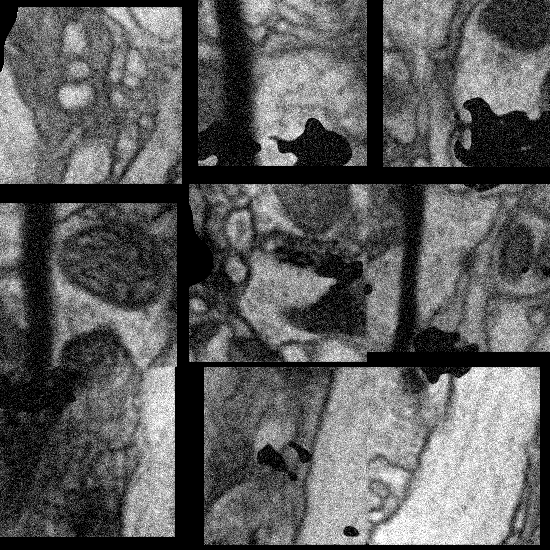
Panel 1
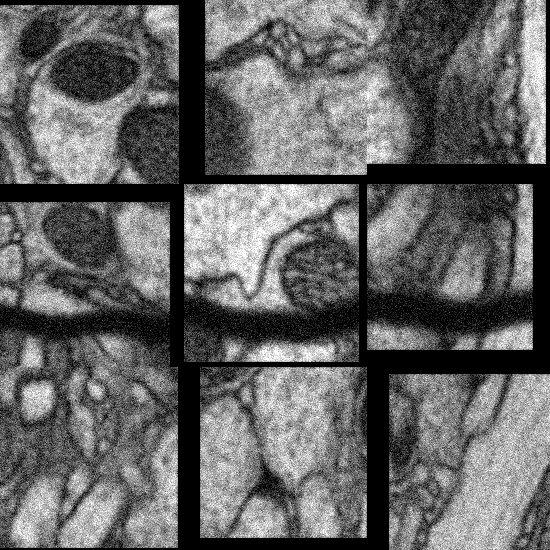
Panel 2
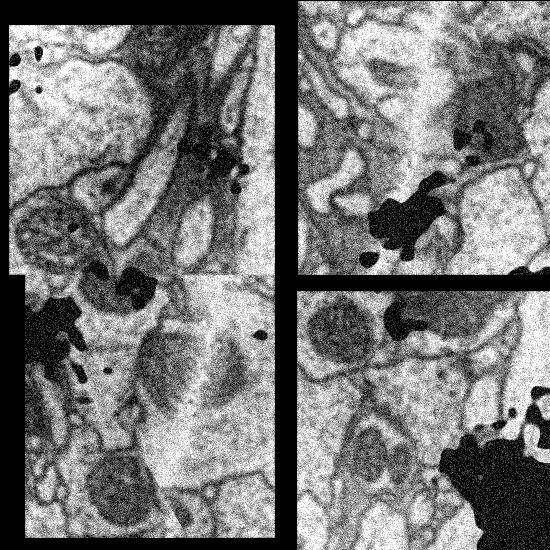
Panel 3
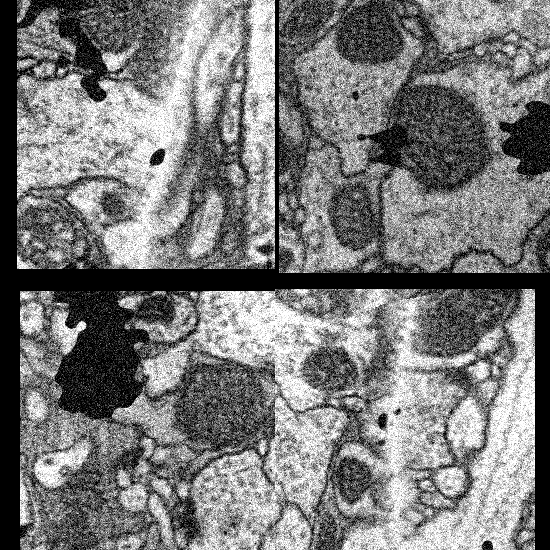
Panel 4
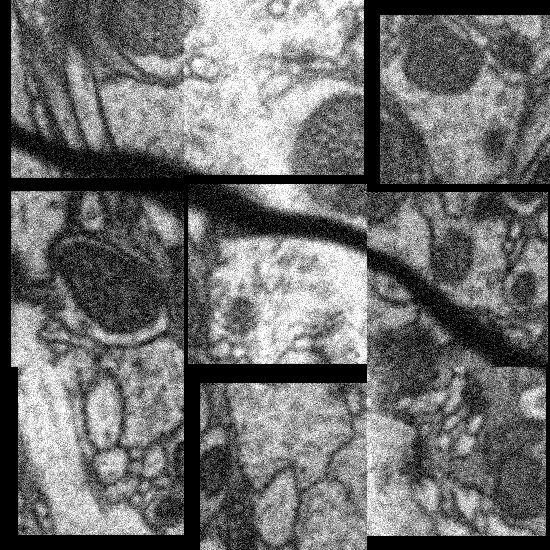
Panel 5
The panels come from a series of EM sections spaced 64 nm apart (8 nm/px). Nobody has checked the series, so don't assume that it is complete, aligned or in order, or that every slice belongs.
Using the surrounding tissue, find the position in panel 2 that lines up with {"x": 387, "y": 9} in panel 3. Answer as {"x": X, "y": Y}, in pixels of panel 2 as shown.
{"x": 69, "y": 281}

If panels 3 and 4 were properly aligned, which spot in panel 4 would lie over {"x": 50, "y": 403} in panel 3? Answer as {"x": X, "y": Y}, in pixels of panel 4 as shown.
{"x": 288, "y": 134}

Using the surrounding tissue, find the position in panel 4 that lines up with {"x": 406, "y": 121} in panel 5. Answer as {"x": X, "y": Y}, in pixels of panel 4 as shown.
{"x": 407, "y": 87}

